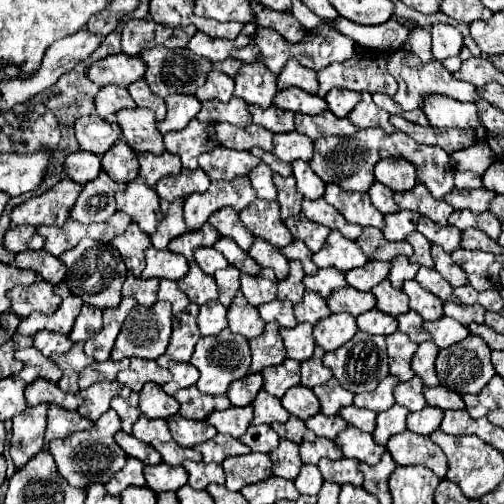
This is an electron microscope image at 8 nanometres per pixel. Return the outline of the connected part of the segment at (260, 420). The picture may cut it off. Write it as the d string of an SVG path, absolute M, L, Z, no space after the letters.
M264 388L258 392L252 406L254 406L254 422L252 424L274 424L274 422L284 424L290 418L290 414L282 408L280 398L268 394Z

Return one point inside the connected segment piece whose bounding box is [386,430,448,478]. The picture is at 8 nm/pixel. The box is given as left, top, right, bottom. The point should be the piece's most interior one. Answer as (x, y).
(408, 449)

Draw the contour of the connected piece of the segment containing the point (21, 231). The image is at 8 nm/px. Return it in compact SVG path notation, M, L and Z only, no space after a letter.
M22 224L22 226L12 226L4 234L4 246L6 246L6 250L12 250L12 252L38 250L44 246L44 238L36 232L34 226Z

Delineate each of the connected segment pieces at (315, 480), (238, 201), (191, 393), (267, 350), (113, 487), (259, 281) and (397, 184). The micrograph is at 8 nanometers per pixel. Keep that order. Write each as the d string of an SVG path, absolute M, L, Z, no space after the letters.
M302 466L298 478L294 480L300 494L318 494L322 482L322 474L316 466Z
M248 176L234 178L230 182L212 182L210 188L202 194L192 194L184 202L184 222L188 230L202 228L208 218L220 210L220 208L234 208L236 212L242 212L250 202L256 200L254 188L248 180Z
M196 386L182 388L174 398L180 402L180 414L194 420L206 420L216 410L230 408L230 400L226 394L222 396L206 396Z
M276 322L266 324L258 338L250 340L252 366L250 372L260 372L266 366L280 366L286 360L286 348L280 336L280 326Z
M128 458L128 464L106 484L106 490L110 496L120 496L122 490L130 486L146 486L144 482L144 464L136 458Z
M262 270L258 276L242 274L240 282L242 282L240 290L252 306L272 302L278 296L278 280L272 270Z
M382 158L374 166L374 176L392 192L406 192L418 182L416 166L404 158Z

